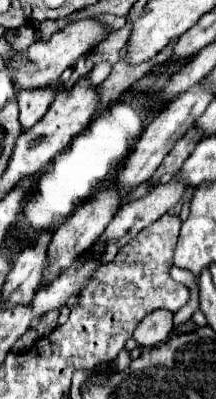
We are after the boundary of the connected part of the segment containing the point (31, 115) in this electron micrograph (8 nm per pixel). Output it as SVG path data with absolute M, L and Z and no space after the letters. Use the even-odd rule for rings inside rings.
M36 88L36 90L20 90L18 92L18 106L20 106L20 124L22 128L32 128L48 110L50 100L64 90L62 88Z

